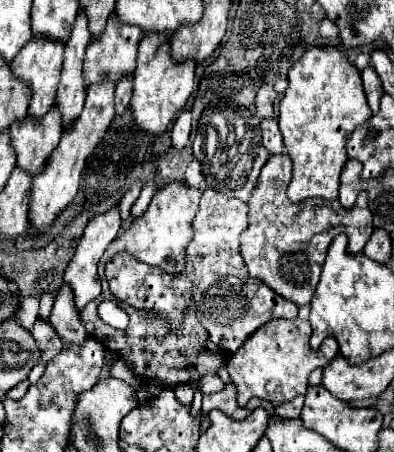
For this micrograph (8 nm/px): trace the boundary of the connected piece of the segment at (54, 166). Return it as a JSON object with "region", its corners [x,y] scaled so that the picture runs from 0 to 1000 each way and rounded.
{"region":[[[236,186],[236,195],[221,195],[221,217],[206,257],[185,265],[185,283],[175,283],[175,292],[160,292],[150,323],[124,341],[124,354],[114,354],[114,381],[104,381],[104,389],[84,389],[74,487],[79,504],[94,509],[99,518],[114,513],[140,487],[140,478],[190,438],[211,367],[221,350],[236,341],[241,323],[261,310],[266,288],[277,283],[292,257],[287,217],[292,217],[292,186]]]}

